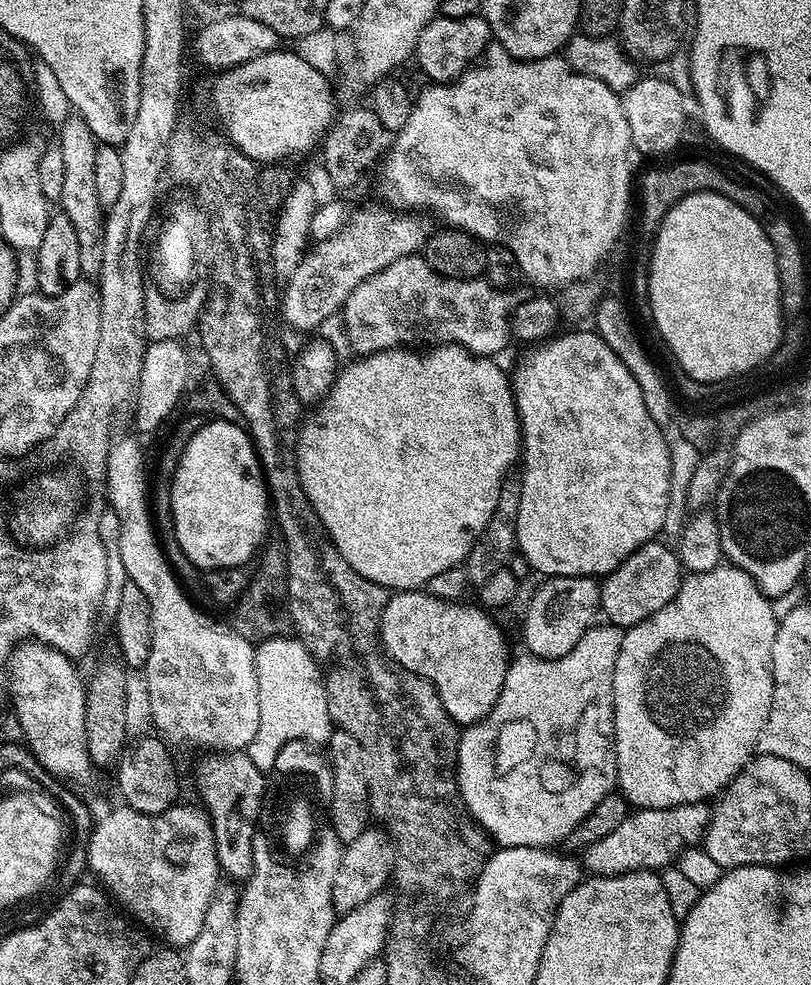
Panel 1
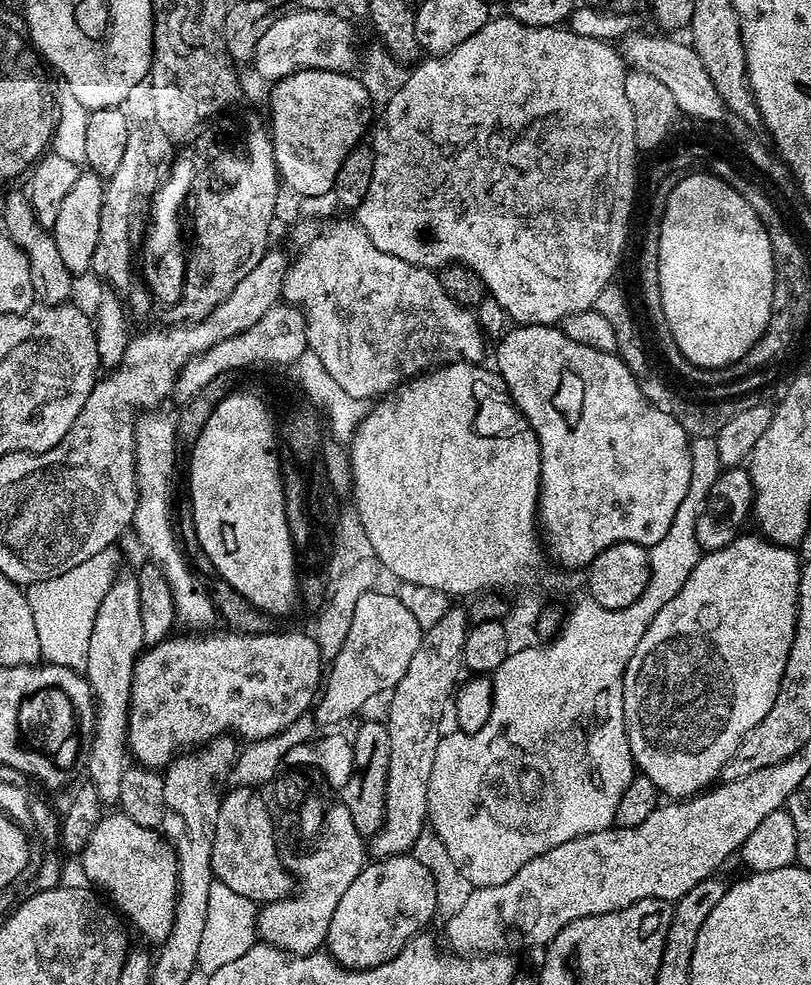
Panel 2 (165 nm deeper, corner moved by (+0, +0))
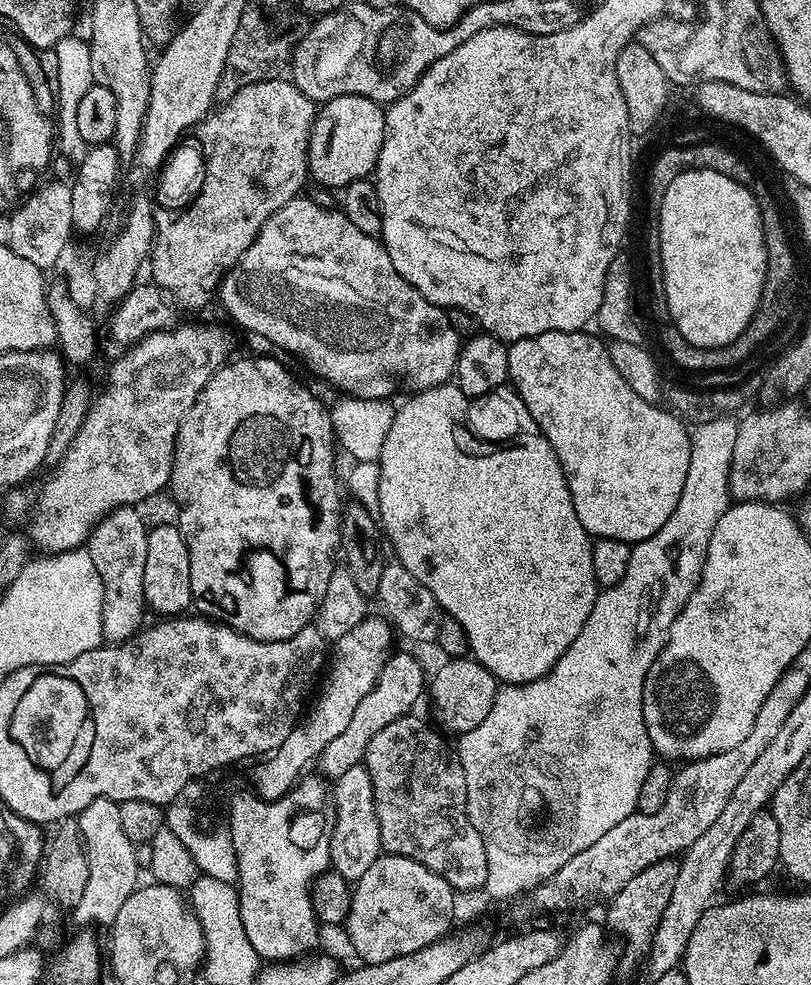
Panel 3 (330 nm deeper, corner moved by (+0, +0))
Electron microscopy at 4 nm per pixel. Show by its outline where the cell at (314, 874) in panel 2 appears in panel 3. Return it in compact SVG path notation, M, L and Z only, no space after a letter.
M363 763L350 767L346 774L336 778L330 795L334 805L332 841L330 842L331 867L350 882L355 882L360 880L362 874L366 874L366 870L370 870L370 866L374 866L376 859L382 855L374 786L370 782L370 774L365 770Z

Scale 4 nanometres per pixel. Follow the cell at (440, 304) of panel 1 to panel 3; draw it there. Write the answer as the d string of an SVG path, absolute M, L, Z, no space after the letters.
M304 194L286 202L282 210L278 210L264 223L262 230L256 235L256 240L245 250L231 272L226 273L220 281L218 300L224 303L224 308L232 315L234 323L241 324L246 331L253 332L256 336L265 336L270 343L277 344L288 352L297 352L302 359L308 360L309 366L318 375L325 376L330 383L337 384L340 388L360 388L379 376L401 376L412 387L411 391L418 393L428 388L436 388L439 384L449 383L456 375L462 338L454 330L454 326L450 326L447 311L437 304L426 302L426 298L422 298L422 294L418 294L418 290L414 290L414 286L410 286L410 282L406 282L406 278L402 278L402 274L394 270L394 262L390 262L388 251L377 237L362 234L362 230L358 230L358 226L354 226L354 222L350 222L350 218L346 218L343 211L323 208Z

